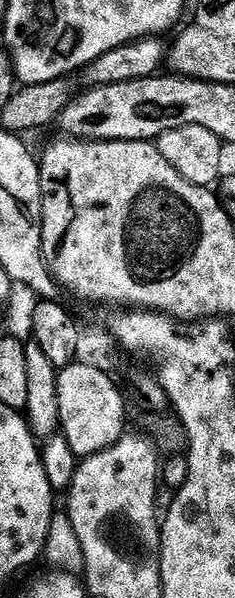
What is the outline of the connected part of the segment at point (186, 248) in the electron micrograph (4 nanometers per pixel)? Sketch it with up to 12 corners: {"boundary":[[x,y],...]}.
{"boundary":[[147,185],[123,223],[133,287],[165,285],[199,259],[201,213]]}

